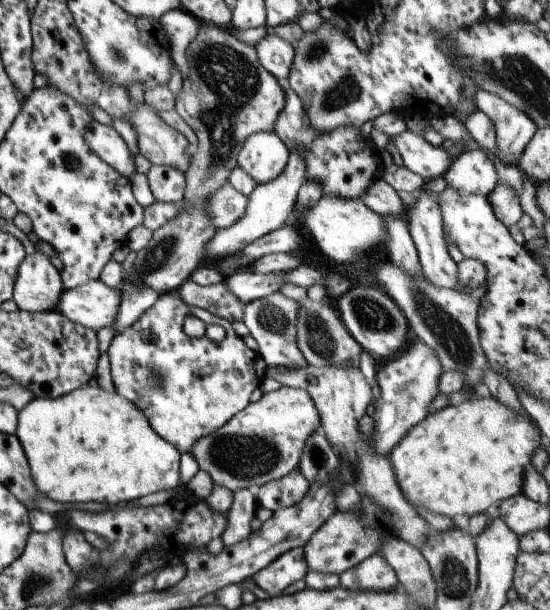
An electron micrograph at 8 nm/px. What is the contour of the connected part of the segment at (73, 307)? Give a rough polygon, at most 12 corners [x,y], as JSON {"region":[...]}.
{"region":[[91,280],[56,311],[94,331],[113,326],[122,292]]}

